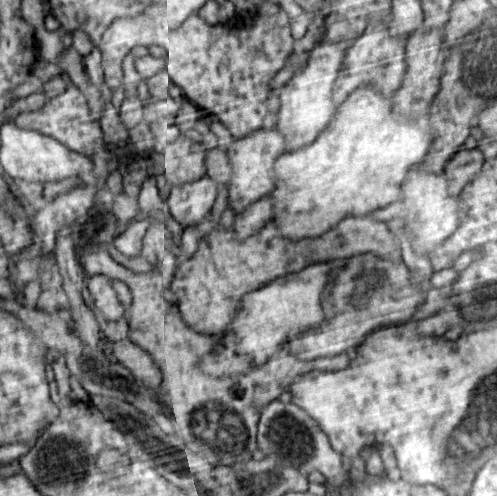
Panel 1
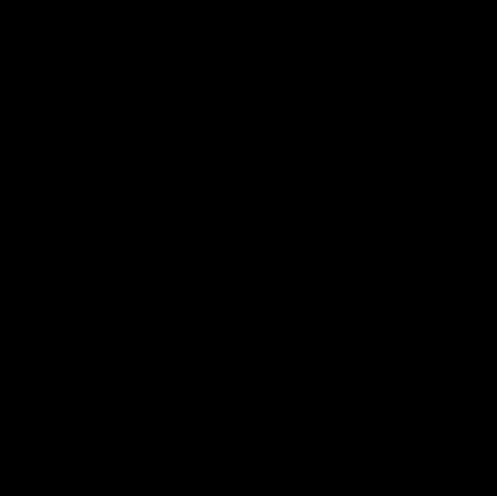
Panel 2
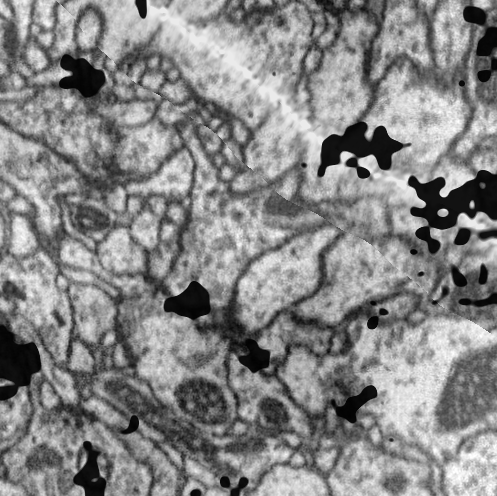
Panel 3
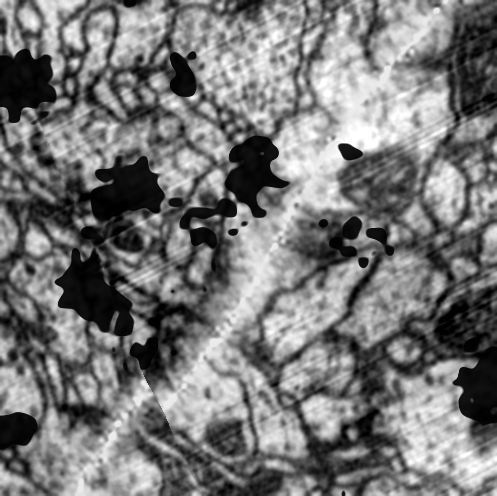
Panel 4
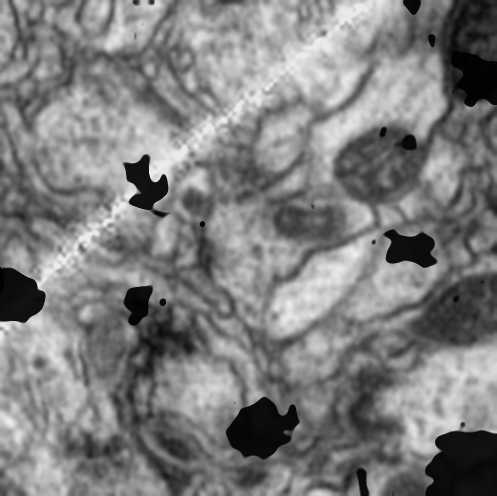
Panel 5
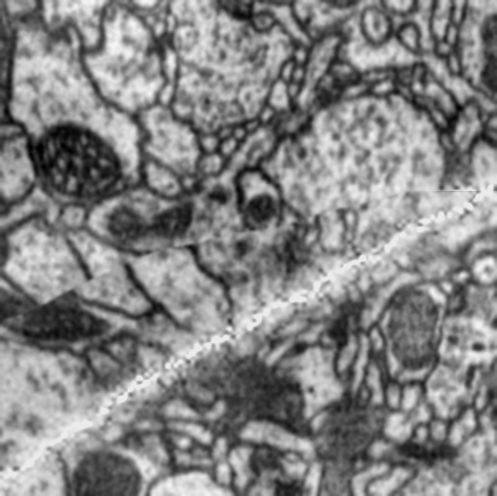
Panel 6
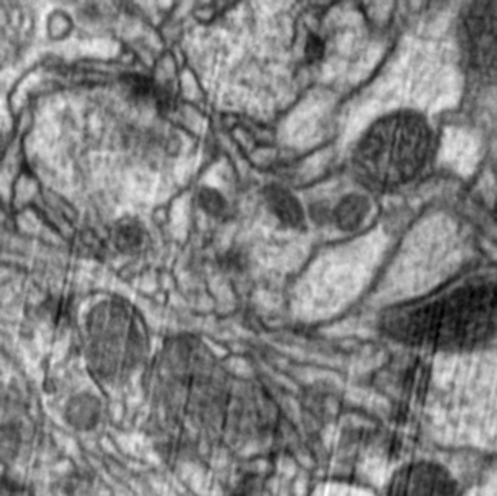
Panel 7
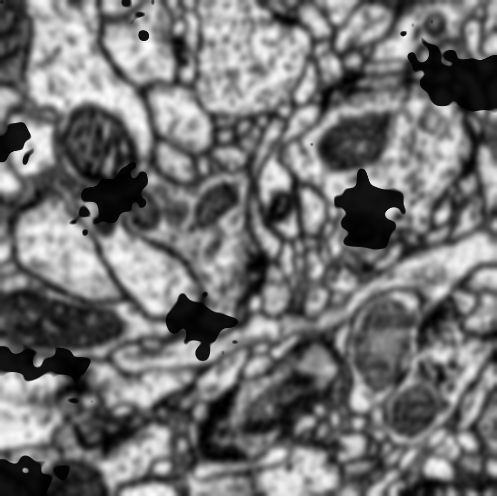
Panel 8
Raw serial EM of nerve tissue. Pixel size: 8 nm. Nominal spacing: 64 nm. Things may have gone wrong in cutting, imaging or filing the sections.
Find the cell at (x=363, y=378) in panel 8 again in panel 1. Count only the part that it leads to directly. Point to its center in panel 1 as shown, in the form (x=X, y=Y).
(x=106, y=302)

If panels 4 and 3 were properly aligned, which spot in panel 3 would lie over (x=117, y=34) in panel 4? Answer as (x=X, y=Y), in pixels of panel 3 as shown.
(x=108, y=29)

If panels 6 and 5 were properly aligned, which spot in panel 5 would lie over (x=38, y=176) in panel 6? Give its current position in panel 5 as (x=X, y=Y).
(x=422, y=172)

